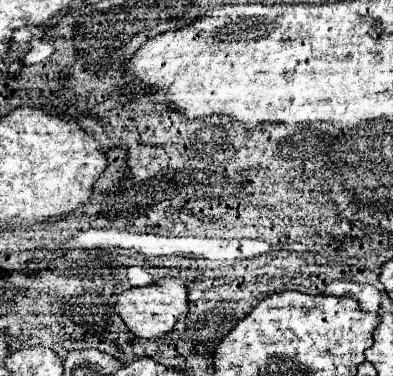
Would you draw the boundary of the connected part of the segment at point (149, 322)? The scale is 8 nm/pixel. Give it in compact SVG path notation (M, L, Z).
M166 277L160 279L148 287L136 287L136 289L128 289L124 293L118 295L116 299L116 313L122 317L122 321L128 325L128 329L142 339L158 339L168 335L178 317L188 313L188 291L186 285L182 283L182 279L176 277Z

